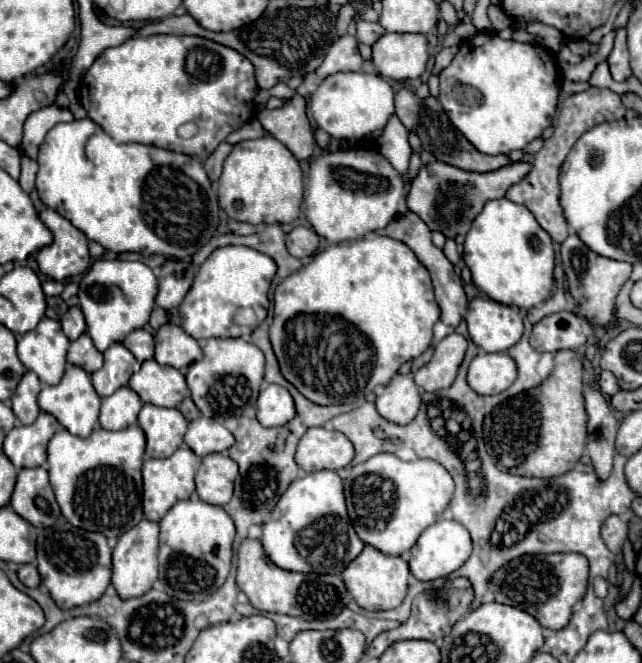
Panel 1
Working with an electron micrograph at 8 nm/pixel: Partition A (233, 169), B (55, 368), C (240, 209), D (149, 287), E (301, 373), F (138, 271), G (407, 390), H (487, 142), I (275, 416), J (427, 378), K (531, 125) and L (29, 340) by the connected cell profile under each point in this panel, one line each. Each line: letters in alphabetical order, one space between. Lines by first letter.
A C
B L
D F
E
G
H K
I
J

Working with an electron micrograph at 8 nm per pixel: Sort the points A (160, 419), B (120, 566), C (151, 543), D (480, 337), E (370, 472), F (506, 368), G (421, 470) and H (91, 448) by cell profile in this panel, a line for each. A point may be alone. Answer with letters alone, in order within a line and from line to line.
A
B C
D
E G
F
H

